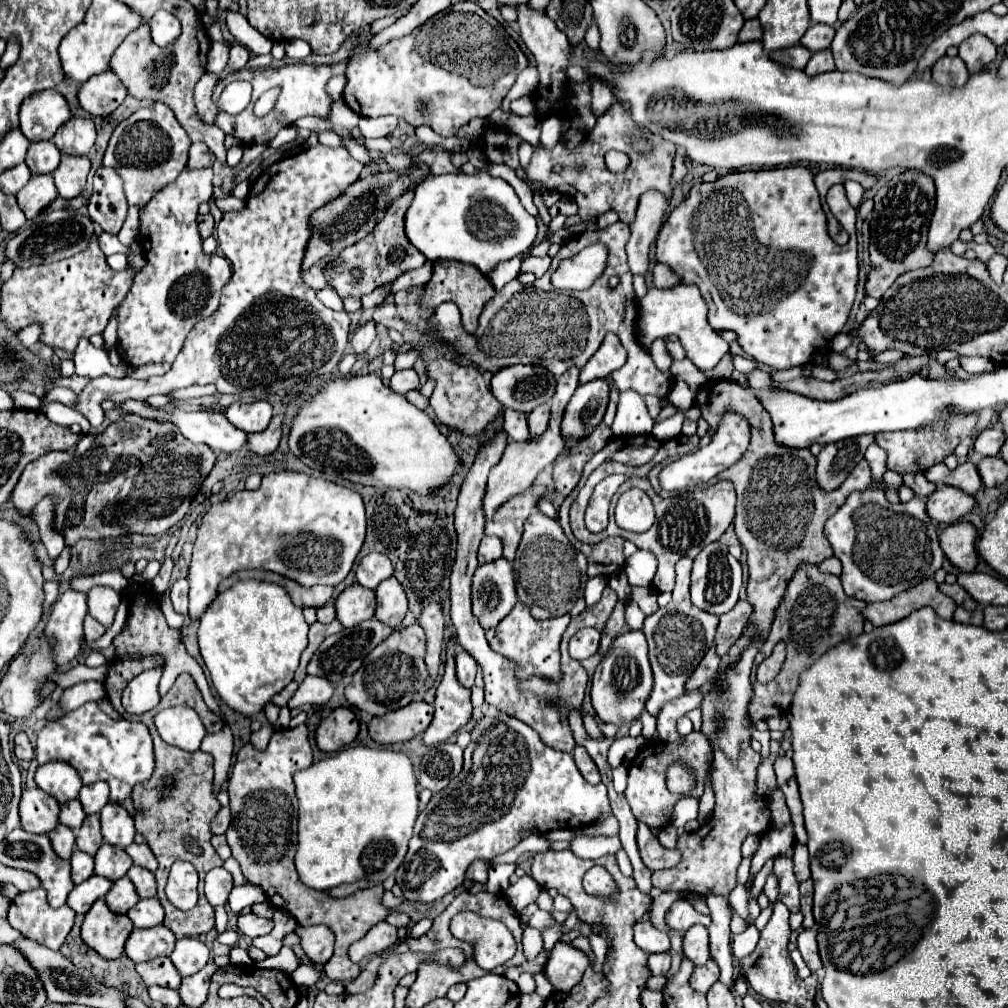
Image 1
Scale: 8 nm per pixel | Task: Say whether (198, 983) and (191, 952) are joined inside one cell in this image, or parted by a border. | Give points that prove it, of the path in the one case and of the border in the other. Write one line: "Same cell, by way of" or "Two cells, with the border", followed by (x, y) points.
Two cells, with the border (183, 978), (189, 977), (190, 975), (194, 975), (194, 973), (197, 973), (198, 971), (200, 971), (200, 969), (203, 969), (209, 963), (209, 961)

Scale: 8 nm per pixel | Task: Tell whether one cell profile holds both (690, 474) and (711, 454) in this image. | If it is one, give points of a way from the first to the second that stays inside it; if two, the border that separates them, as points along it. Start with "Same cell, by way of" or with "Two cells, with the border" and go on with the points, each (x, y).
Same cell, by way of (695, 461)

